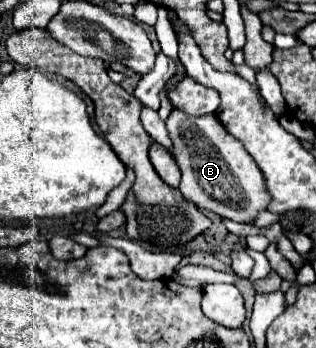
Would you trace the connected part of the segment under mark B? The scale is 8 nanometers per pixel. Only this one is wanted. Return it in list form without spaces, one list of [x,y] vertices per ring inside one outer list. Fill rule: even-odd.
[[[173,110],[167,120],[167,130],[173,140],[173,158],[183,174],[179,190],[185,200],[241,224],[253,220],[259,210],[267,208],[271,198],[261,170],[247,150],[217,122],[215,114],[193,118]]]

